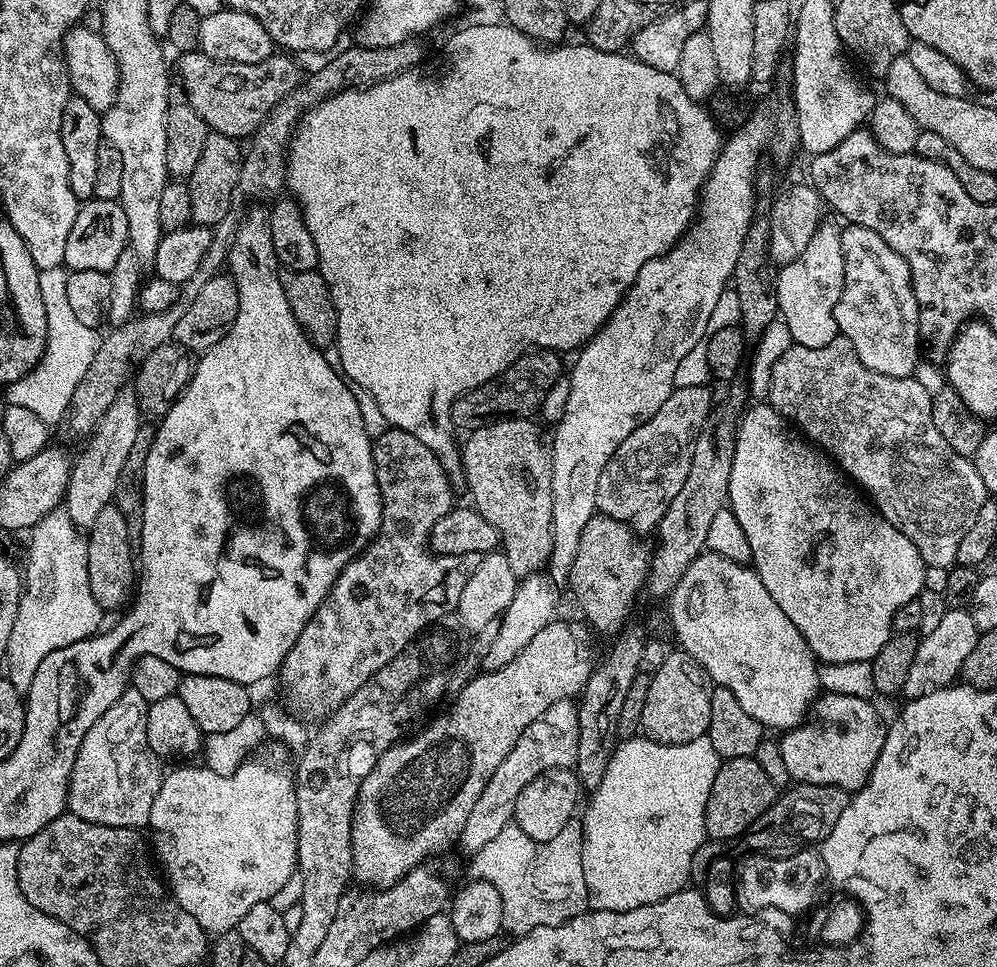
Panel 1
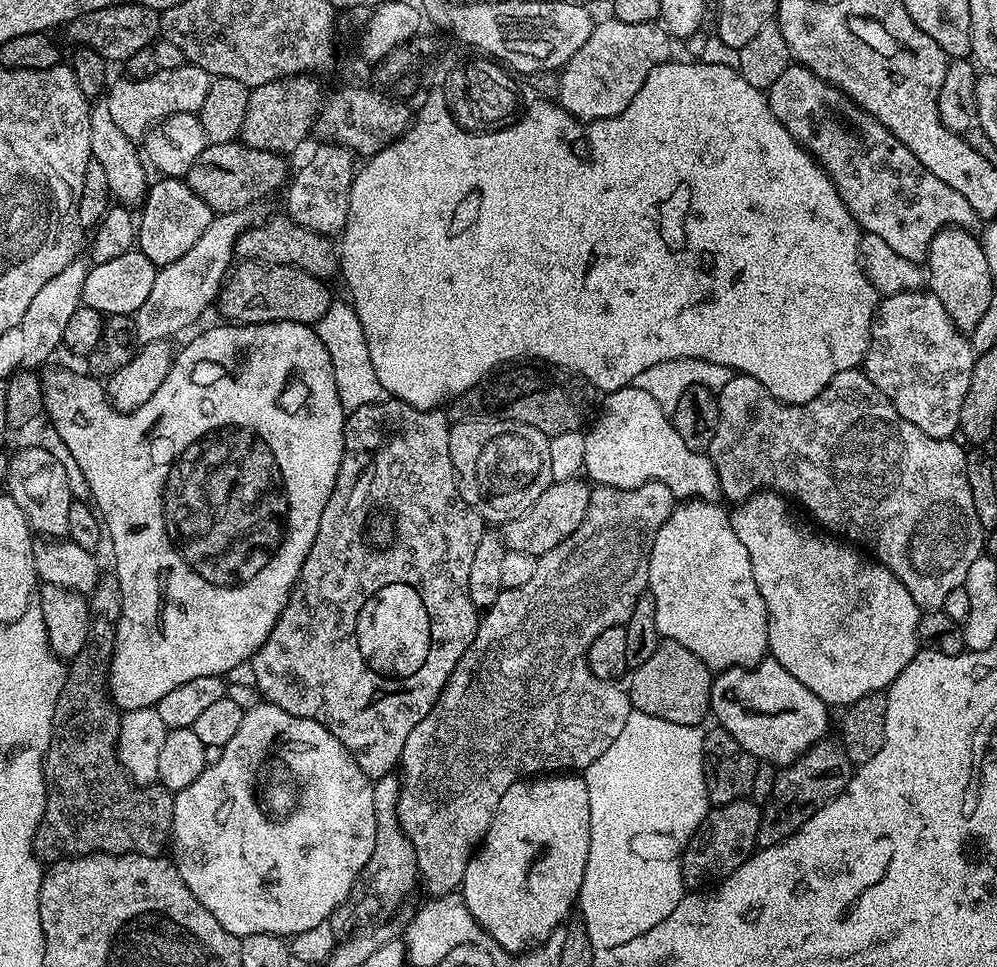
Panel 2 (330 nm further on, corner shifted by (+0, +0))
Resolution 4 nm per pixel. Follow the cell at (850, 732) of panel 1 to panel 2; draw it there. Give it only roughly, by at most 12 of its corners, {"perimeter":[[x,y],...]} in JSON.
{"perimeter":[[765,658],[725,668],[711,715],[757,761],[793,764],[829,705]]}

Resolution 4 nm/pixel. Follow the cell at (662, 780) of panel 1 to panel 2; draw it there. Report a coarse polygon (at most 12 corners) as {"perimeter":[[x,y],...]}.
{"perimeter":[[634,710],[583,769],[593,948],[685,899],[704,732]]}

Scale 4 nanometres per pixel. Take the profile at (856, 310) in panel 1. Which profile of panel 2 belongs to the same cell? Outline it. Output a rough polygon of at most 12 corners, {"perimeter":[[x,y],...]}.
{"perimeter":[[933,292],[877,304],[862,371],[922,434],[960,427],[977,353]]}

